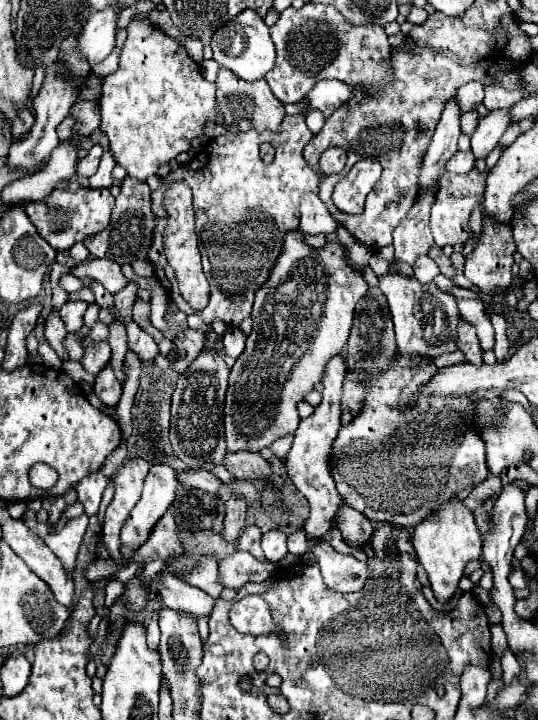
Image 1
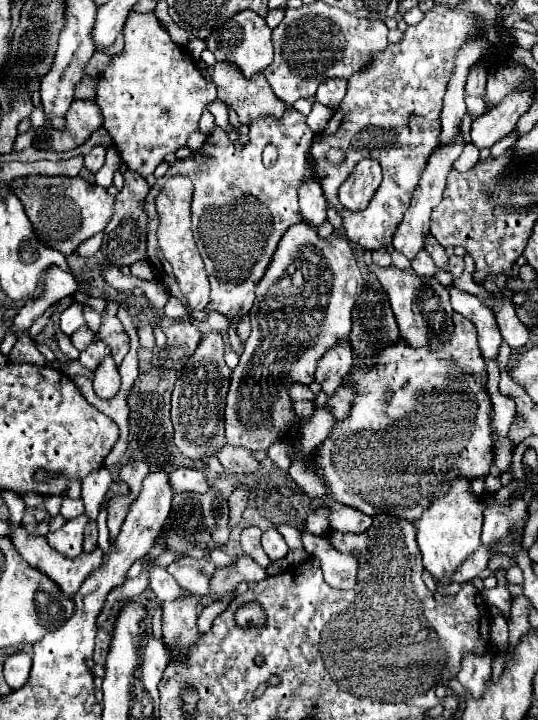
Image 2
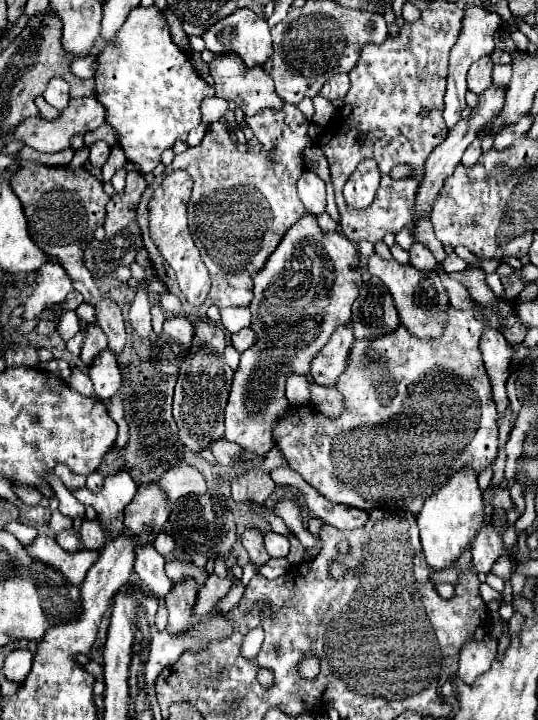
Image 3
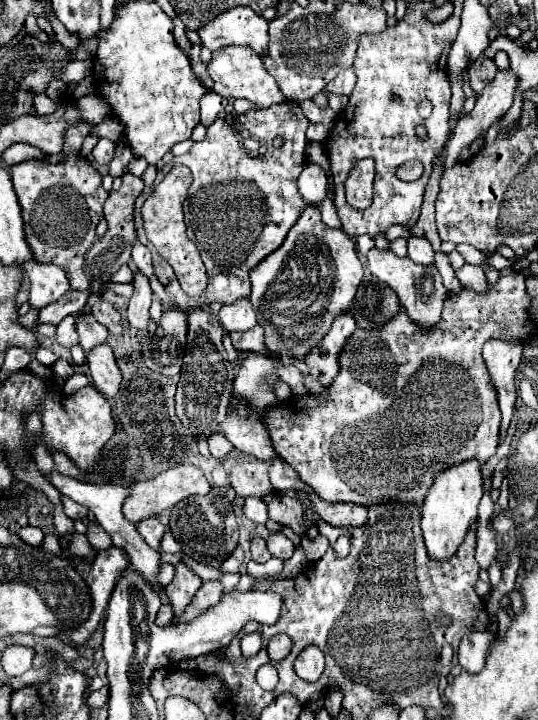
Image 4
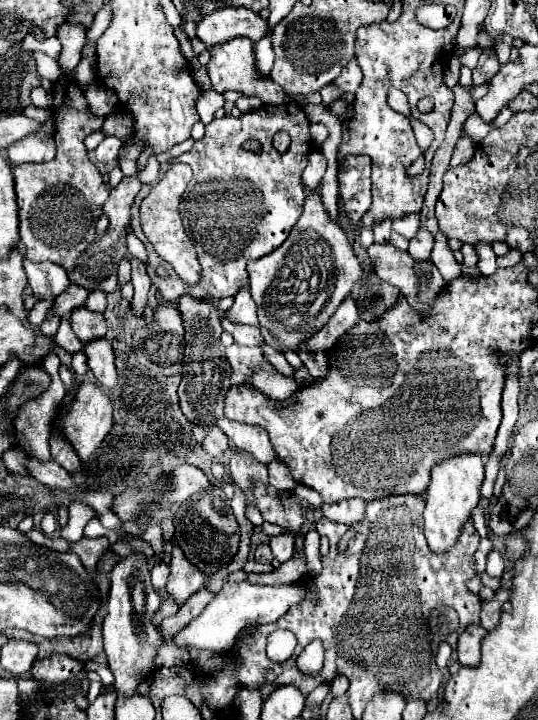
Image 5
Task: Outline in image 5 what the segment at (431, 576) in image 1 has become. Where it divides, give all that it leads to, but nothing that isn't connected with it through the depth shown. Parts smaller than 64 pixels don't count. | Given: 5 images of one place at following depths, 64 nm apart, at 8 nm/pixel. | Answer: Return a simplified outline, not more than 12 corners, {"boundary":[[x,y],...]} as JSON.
{"boundary":[[460,454],[432,468],[424,536],[456,546],[480,502],[484,460]]}

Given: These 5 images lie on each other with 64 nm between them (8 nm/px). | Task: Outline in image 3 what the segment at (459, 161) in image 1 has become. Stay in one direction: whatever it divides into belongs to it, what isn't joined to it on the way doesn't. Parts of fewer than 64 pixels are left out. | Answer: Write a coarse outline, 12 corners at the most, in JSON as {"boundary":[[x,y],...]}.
{"boundary":[[478,140],[468,146],[460,164],[474,166],[480,158],[480,142]]}

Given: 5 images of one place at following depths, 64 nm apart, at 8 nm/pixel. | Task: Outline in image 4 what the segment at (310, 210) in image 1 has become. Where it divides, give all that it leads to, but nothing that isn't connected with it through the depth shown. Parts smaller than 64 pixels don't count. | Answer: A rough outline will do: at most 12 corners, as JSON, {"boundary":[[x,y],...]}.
{"boundary":[[308,164],[298,190],[308,206],[318,208],[328,192],[322,168]]}

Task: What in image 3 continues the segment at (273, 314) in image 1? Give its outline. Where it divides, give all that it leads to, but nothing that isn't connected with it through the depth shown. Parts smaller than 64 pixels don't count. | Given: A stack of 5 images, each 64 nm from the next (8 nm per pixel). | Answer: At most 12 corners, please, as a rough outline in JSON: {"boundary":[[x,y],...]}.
{"boundary":[[304,214],[254,278],[254,344],[228,442],[270,450],[292,374],[362,286],[358,252]]}

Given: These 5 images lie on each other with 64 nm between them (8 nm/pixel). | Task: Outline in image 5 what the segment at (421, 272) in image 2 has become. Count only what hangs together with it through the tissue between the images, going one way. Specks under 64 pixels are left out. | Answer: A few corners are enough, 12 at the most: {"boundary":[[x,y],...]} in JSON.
{"boundary":[[418,230],[410,240],[408,254],[428,262],[434,236]]}

